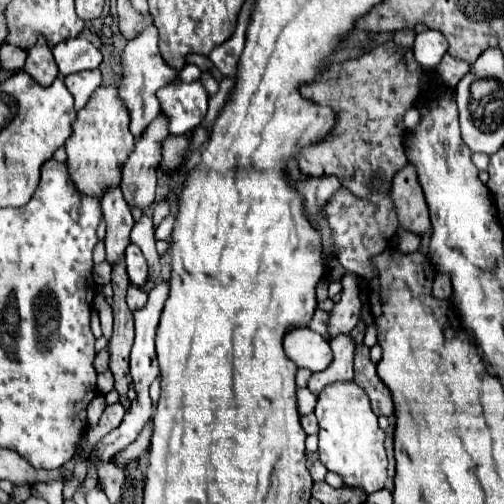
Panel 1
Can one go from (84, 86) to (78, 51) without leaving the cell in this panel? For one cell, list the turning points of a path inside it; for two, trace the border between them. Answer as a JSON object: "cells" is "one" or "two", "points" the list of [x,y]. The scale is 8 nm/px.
{"cells":"two","points":[[65,77],[67,75],[70,75],[71,73],[78,73],[79,71],[86,71],[99,68]]}

